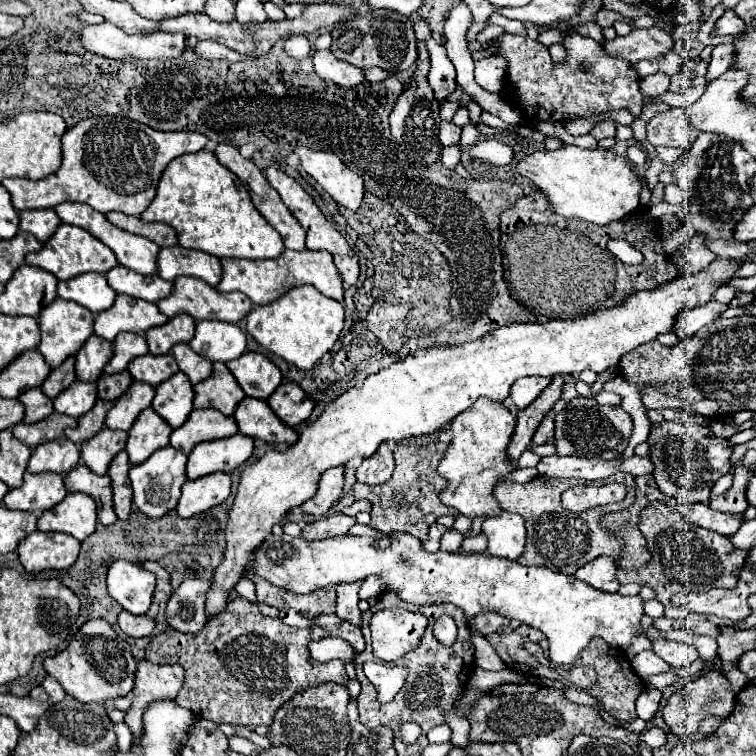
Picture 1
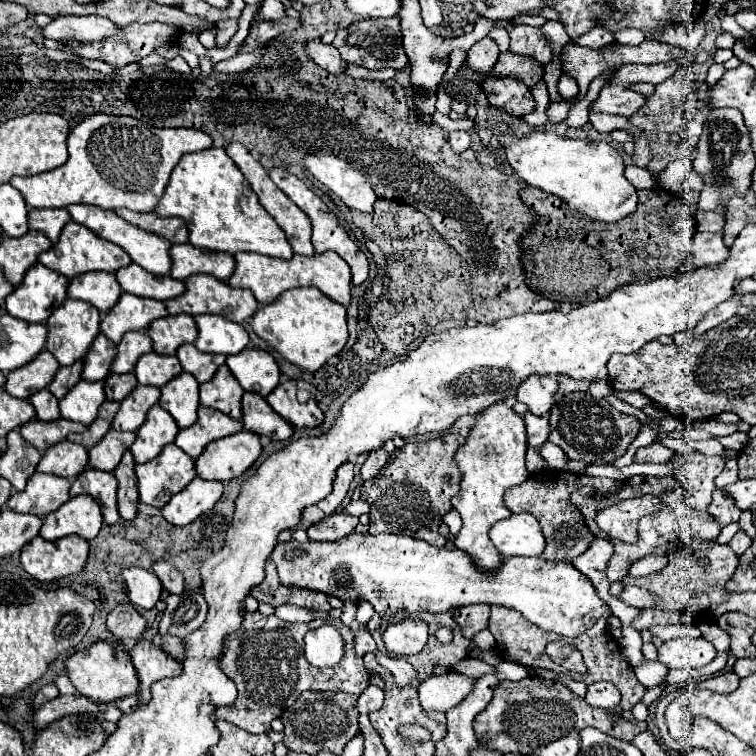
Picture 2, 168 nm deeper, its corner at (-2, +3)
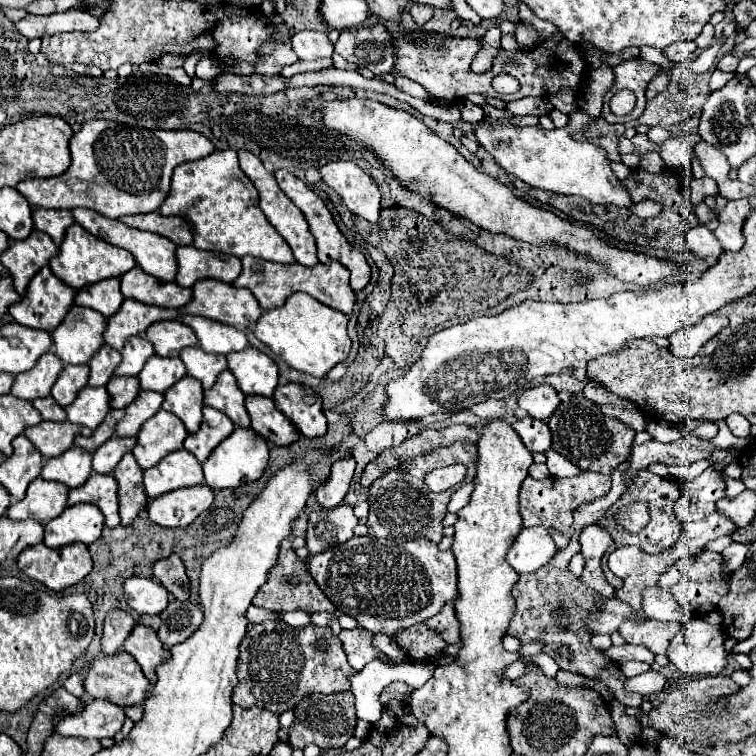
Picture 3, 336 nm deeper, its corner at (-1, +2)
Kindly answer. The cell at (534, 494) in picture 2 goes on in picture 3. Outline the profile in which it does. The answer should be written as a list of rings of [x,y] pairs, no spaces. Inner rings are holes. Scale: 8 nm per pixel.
[[[583,471],[575,477],[569,479],[559,479],[559,477],[547,477],[543,481],[537,481],[533,477],[527,477],[523,481],[521,487],[521,495],[519,495],[519,507],[521,507],[521,517],[523,523],[539,523],[543,525],[553,541],[557,543],[557,547],[565,547],[573,535],[573,521],[571,521],[571,511],[583,503],[589,503],[593,499],[603,497],[609,493],[611,489],[611,477],[609,475],[601,475],[601,473],[589,473]]]

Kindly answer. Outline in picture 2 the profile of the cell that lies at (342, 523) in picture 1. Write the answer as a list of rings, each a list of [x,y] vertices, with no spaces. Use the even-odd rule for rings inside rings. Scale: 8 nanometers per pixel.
[[[330,514],[322,522],[312,524],[308,528],[308,538],[318,540],[318,542],[330,542],[338,540],[346,534],[352,534],[354,528],[358,526],[358,518],[350,514]]]

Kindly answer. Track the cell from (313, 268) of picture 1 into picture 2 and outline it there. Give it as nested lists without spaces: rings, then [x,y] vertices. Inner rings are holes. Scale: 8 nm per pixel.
[[[238,252],[238,254],[234,254],[234,260],[236,260],[236,268],[234,268],[232,276],[228,278],[228,284],[232,288],[252,290],[260,304],[270,304],[284,290],[290,290],[296,286],[314,286],[320,292],[324,292],[328,298],[332,298],[334,302],[340,302],[344,306],[348,306],[348,302],[350,302],[350,290],[352,290],[350,266],[336,252],[324,252],[324,254],[314,254],[314,256],[294,254],[294,258],[290,258],[290,260],[270,258],[270,256],[262,256],[262,254],[254,254],[254,252]]]

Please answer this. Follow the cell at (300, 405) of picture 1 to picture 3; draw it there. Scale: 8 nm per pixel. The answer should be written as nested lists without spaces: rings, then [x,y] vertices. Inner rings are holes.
[[[285,383],[275,389],[273,401],[277,403],[277,409],[285,413],[293,425],[301,431],[301,435],[313,439],[321,437],[327,431],[327,419],[323,415],[323,403],[321,397],[311,391],[309,387],[297,385],[297,383]],[[305,397],[313,397],[313,403],[307,403]]]

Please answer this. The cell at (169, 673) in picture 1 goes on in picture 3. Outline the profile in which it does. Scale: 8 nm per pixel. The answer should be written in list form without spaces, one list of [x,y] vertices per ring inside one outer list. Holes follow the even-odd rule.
[[[135,625],[131,635],[125,639],[123,649],[133,655],[133,659],[141,665],[145,677],[151,681],[151,685],[155,685],[155,667],[169,659],[169,651],[159,643],[157,633],[147,625]]]

